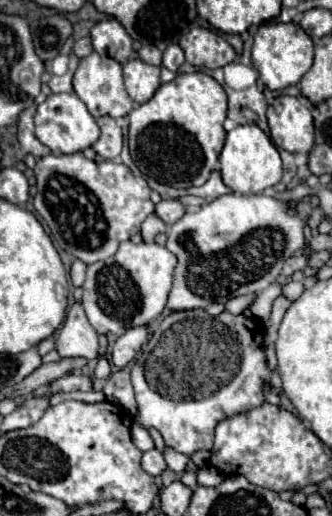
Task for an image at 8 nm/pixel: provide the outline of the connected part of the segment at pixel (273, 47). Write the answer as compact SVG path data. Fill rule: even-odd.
M267 22L255 34L255 44L251 50L251 60L259 78L269 90L283 90L291 84L297 84L301 76L313 64L313 40L299 24L285 22Z

